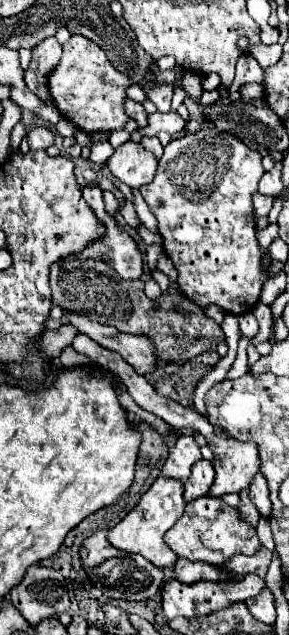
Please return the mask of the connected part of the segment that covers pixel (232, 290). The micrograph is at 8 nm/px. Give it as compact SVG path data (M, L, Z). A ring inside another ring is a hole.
M203 128L197 134L189 134L171 140L165 146L165 154L159 160L157 176L151 184L141 188L145 202L159 220L159 234L163 238L163 250L179 272L181 292L201 308L211 304L219 306L227 314L251 312L259 302L265 276L261 272L261 246L257 242L257 226L251 196L257 190L259 178L265 174L261 166L261 154L251 150L241 140L215 128Z

